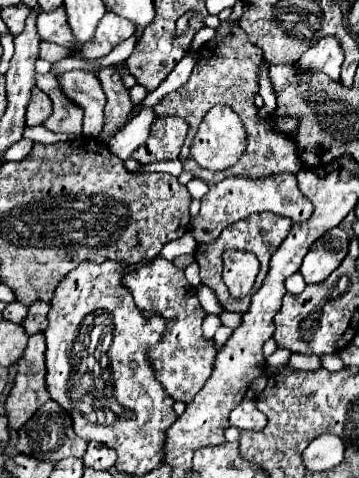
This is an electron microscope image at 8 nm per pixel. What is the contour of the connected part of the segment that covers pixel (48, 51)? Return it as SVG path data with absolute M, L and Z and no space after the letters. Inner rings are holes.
M41 41L41 45L39 45L39 59L55 63L55 61L59 61L63 57L67 57L65 47L61 47L57 43L51 43L51 41Z

